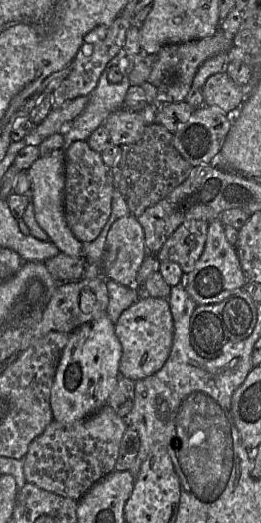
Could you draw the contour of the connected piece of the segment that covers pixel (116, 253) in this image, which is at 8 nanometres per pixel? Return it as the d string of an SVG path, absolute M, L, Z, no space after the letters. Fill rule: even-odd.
M127 215L116 220L110 227L106 238L105 253L101 267L86 264L83 277L86 279L104 277L119 285L134 287L138 270L147 254L149 253L145 246L144 231L141 224L134 215Z

